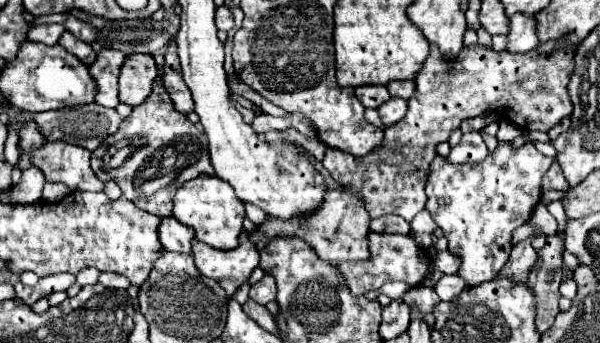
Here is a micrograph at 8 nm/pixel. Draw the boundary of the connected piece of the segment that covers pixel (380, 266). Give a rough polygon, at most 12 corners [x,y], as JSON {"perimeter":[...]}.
{"perimeter":[[369,233],[371,259],[339,269],[353,295],[421,283],[429,255],[411,235]]}

